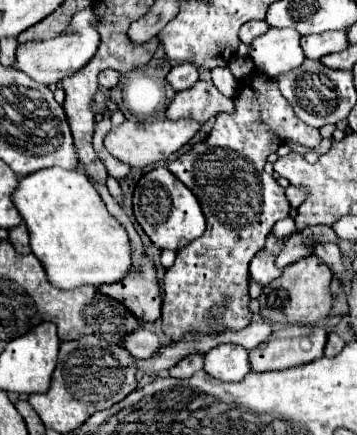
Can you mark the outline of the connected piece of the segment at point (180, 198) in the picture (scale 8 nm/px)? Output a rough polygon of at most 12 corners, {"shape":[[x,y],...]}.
{"shape":[[166,167],[140,177],[134,217],[160,249],[198,239],[198,199]]}

